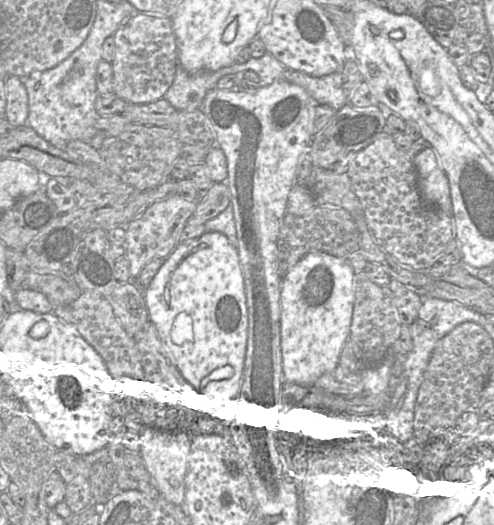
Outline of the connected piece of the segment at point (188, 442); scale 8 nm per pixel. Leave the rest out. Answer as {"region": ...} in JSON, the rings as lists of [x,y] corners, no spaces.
{"region":[[[152,422],[144,429],[138,441],[145,468],[157,482],[160,496],[176,505],[181,505],[185,498],[186,476],[190,458],[196,447],[198,433],[191,426],[170,426]]]}

